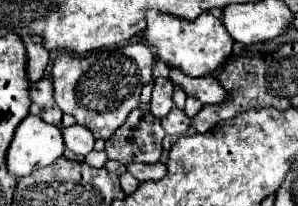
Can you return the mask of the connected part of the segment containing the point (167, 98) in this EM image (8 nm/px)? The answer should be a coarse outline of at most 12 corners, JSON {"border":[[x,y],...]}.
{"border":[[156,79],[148,109],[162,119],[174,107],[170,79]]}

